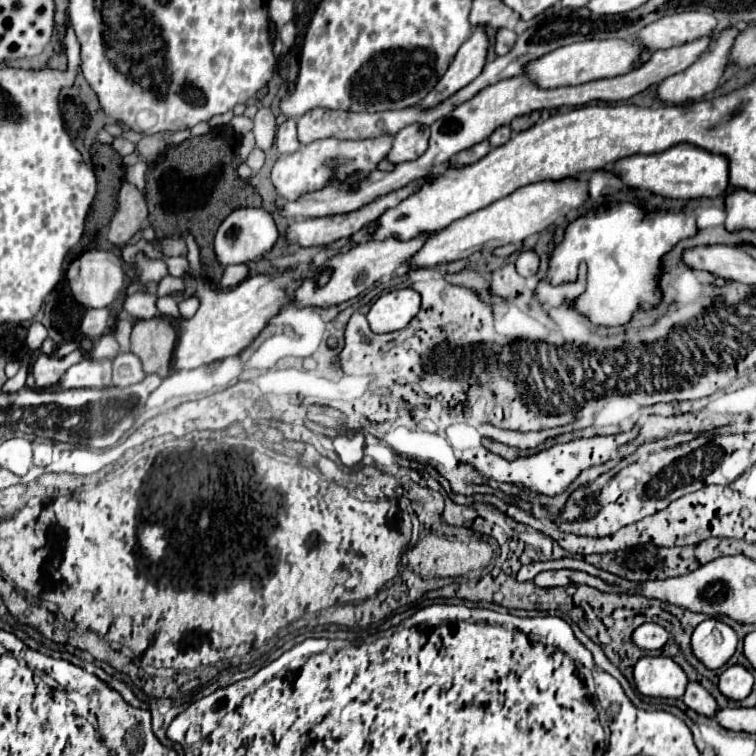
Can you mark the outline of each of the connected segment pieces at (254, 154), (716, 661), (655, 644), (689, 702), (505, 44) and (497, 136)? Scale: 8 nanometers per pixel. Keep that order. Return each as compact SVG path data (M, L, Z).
M253 149L253 151L249 153L249 157L247 157L245 163L247 163L253 171L259 171L261 165L263 165L263 161L265 161L265 153L263 153L261 149Z
M707 619L693 631L691 647L693 647L695 657L707 669L719 669L735 653L737 635L729 625L717 619Z
M643 623L633 633L633 643L645 651L661 649L669 641L669 631L657 623Z
M689 683L689 685L687 685L687 689L685 689L685 693L683 693L683 703L685 703L689 709L693 709L693 711L697 711L697 713L701 713L701 715L707 715L707 717L715 715L715 711L717 711L715 699L713 699L711 693L709 693L707 689L703 689L699 683Z
M499 29L495 35L495 53L497 55L505 55L509 53L509 49L513 47L517 35L511 29Z
M503 125L503 127L499 127L499 129L493 131L493 135L489 137L489 143L491 143L491 147L499 147L499 145L503 145L509 137L511 137L511 129L509 129L509 125Z

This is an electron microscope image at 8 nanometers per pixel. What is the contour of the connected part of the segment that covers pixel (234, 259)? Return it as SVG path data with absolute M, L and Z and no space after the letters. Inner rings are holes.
M245 207L245 209L237 209L233 211L217 229L215 233L215 255L217 261L227 267L227 265L235 265L235 263L249 263L253 259L263 257L265 253L271 251L273 243L277 241L279 233L277 227L273 223L273 217L261 209L261 207Z

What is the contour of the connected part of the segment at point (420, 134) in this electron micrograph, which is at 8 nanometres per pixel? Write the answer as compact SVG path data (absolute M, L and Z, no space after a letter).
M421 123L407 125L407 127L403 127L403 131L399 131L393 137L393 147L387 153L387 159L393 165L417 159L419 155L423 155L427 151L427 141L429 141L427 125L421 125Z

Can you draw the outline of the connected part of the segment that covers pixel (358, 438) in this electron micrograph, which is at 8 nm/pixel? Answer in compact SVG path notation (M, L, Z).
M355 433L351 437L347 435L339 435L333 439L333 445L335 445L335 451L339 453L343 465L347 467L355 467L363 461L363 449L365 449L365 437L363 433Z

